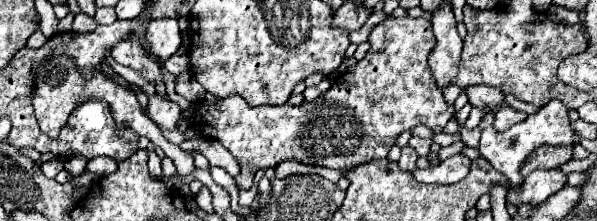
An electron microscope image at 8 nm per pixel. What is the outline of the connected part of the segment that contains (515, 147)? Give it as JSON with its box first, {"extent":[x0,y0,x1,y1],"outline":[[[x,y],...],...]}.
{"extent":[478,100,580,188],"outline":[[[550,100],[538,112],[530,114],[528,120],[522,120],[520,124],[514,124],[506,132],[496,132],[492,126],[482,130],[482,138],[480,138],[478,150],[480,150],[482,158],[486,158],[498,172],[502,172],[510,180],[512,188],[518,188],[524,182],[522,176],[520,176],[520,166],[522,166],[524,158],[534,148],[538,148],[542,144],[550,144],[550,146],[578,144],[578,140],[580,140],[580,136],[576,136],[576,132],[572,132],[572,122],[568,118],[568,108],[564,108],[564,104],[560,100]]]}

